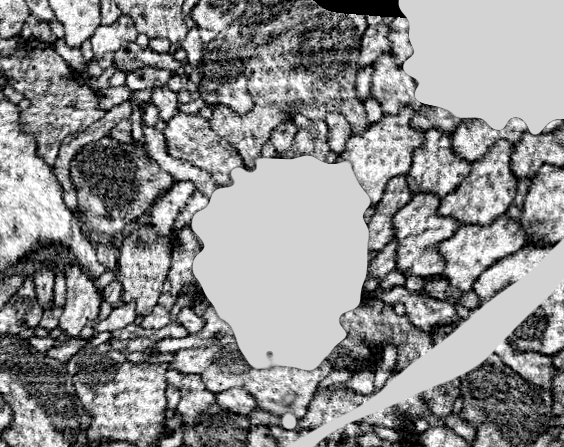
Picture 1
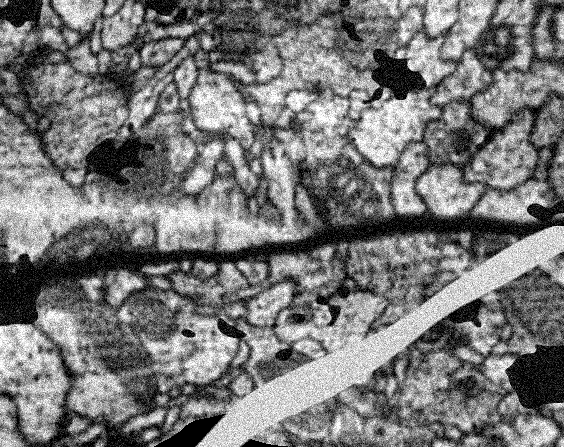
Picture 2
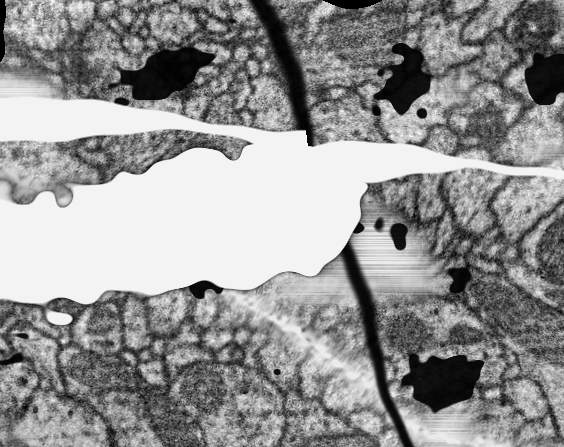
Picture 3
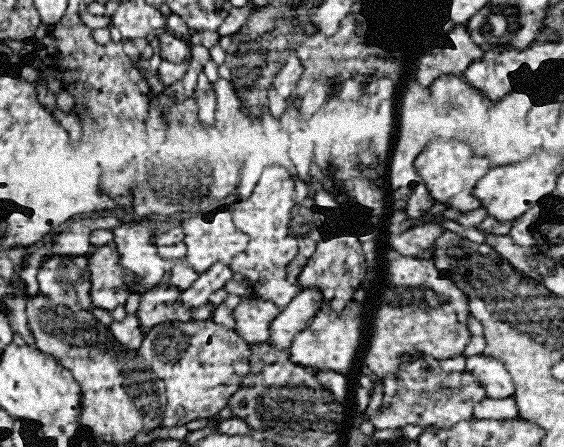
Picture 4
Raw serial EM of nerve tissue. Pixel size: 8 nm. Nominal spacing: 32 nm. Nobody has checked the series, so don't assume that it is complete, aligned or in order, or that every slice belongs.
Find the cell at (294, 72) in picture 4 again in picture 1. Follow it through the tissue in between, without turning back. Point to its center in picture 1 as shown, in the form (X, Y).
(236, 95)

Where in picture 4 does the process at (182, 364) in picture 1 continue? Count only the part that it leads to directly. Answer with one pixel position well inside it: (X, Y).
(299, 315)

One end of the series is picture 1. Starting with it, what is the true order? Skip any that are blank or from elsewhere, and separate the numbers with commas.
1, 2, 3, 4

